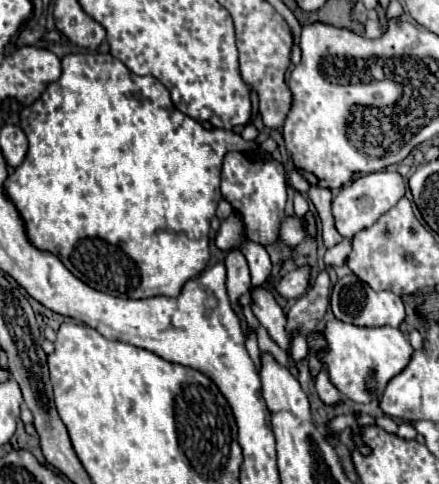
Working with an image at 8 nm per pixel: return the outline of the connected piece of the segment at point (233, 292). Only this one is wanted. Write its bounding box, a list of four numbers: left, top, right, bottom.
[225,248,249,302]

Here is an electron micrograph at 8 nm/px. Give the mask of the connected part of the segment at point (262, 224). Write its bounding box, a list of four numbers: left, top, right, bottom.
[221,152,287,246]

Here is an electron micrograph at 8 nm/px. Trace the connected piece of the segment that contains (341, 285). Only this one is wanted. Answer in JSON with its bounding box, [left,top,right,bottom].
[331,274,405,326]

